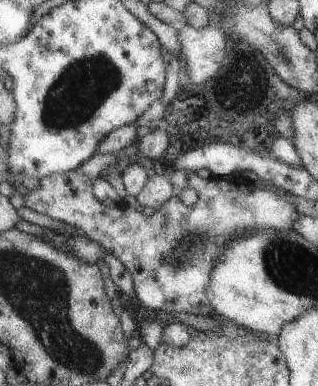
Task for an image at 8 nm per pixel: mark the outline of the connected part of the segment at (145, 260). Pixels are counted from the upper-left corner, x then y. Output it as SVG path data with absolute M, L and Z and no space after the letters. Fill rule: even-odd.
M78 167L72 170L52 173L38 179L38 186L28 189L22 195L23 206L45 214L74 227L83 230L84 235L91 241L97 242L104 250L115 256L133 280L132 298L137 306L152 310L158 317L173 316L172 312L186 312L198 316L212 315L212 306L208 304L206 288L209 284L209 272L218 255L223 253L223 246L234 237L241 235L242 231L254 229L284 229L291 228L292 221L298 218L292 203L282 200L274 193L257 189L244 181L242 172L232 174L234 179L214 177L212 175L188 172L178 169L171 177L171 197L150 213L150 216L140 216L138 210L126 206L124 208L106 208L94 195L92 181L79 171ZM184 188L192 188L197 194L197 200L191 206L185 206L179 199L178 193Z

